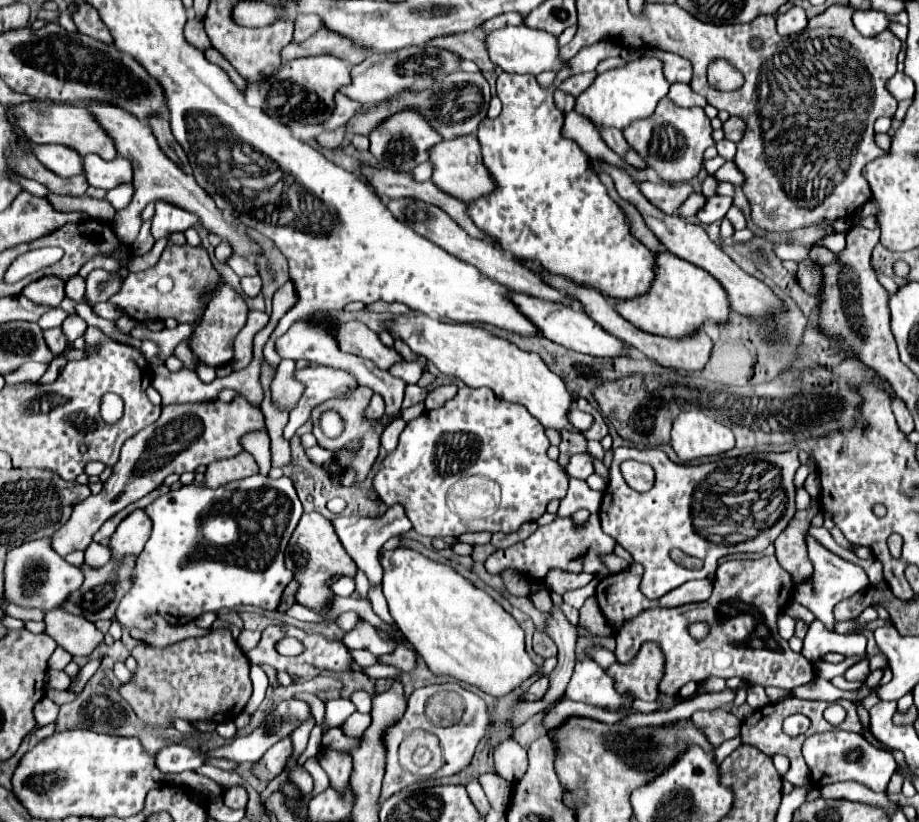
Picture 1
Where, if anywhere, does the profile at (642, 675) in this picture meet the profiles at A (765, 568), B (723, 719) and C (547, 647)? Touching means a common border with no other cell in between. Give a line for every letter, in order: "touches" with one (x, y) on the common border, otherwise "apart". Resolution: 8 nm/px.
A: touches (661, 657)
B: apart
C: apart

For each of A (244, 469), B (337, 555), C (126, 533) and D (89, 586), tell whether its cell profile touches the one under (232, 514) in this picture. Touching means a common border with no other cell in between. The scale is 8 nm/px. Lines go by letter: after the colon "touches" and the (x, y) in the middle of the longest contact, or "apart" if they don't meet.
A: touches (228, 482)
B: touches (286, 547)
C: touches (150, 531)
D: touches (129, 590)

